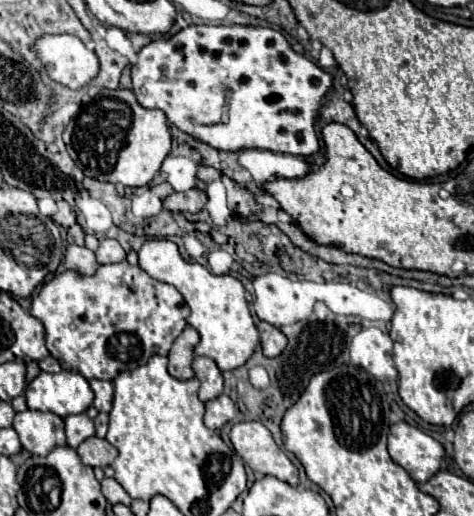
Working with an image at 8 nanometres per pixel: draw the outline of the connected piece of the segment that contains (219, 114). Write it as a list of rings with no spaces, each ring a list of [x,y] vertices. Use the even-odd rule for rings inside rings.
[[[188,25],[184,29],[180,29],[178,33],[170,35],[170,37],[160,37],[160,39],[152,39],[148,45],[144,45],[138,53],[138,61],[132,65],[132,85],[134,85],[134,93],[138,97],[138,103],[146,109],[164,109],[168,123],[176,125],[180,131],[192,135],[194,139],[208,143],[210,147],[218,149],[218,151],[240,151],[240,149],[248,149],[248,135],[250,135],[250,143],[254,143],[254,149],[268,149],[274,153],[292,153],[292,155],[300,155],[300,157],[310,157],[314,153],[320,151],[320,143],[316,139],[316,121],[320,117],[320,107],[324,103],[324,99],[328,97],[328,93],[332,91],[334,85],[334,77],[330,73],[326,73],[324,69],[320,69],[314,61],[306,59],[302,53],[296,53],[290,43],[284,39],[284,35],[276,29],[270,27],[252,27],[252,25]],[[226,123],[234,123],[236,127],[240,127],[242,131],[248,131],[248,135],[234,135],[234,131],[230,131],[230,127],[226,127]]]

